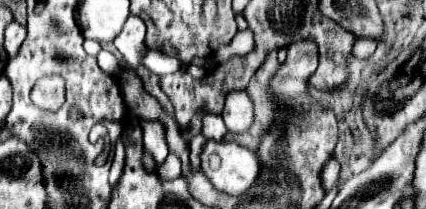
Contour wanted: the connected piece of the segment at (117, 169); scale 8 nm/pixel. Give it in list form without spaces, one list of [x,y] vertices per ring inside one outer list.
[[[121,139],[115,143],[115,155],[111,161],[111,173],[109,173],[109,183],[115,185],[119,181],[119,177],[123,175],[123,165],[125,165],[125,147],[121,143]]]

